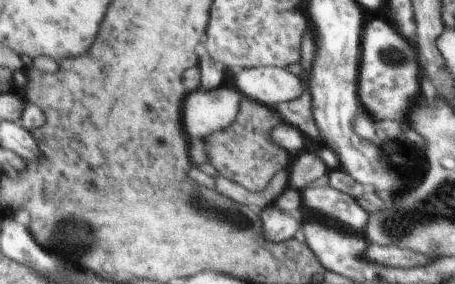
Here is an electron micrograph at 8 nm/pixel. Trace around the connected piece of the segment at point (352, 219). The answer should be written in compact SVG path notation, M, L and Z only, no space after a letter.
M326 187L306 188L301 198L307 215L316 219L328 219L340 227L362 234L368 227L369 213L366 212L350 194Z

